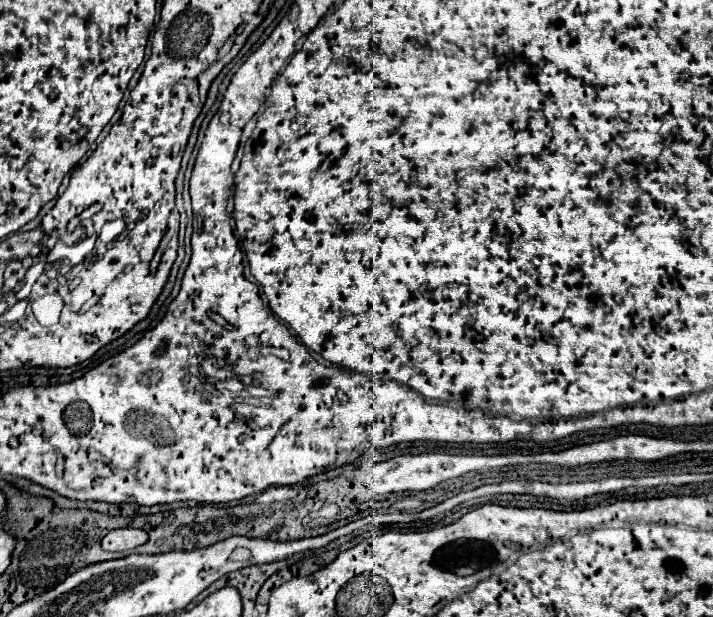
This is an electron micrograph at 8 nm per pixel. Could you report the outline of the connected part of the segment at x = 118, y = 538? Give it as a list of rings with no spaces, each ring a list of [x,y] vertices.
[[[120,528],[120,530],[110,530],[102,538],[102,548],[108,552],[130,552],[136,546],[142,546],[146,540],[148,540],[148,534],[144,530]]]

